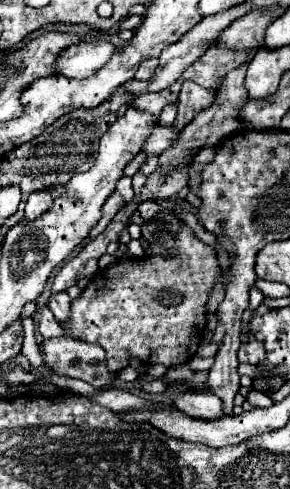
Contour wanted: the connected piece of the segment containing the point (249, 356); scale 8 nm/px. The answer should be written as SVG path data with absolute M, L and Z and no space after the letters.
M248 328L246 330L246 336L248 336L248 342L240 344L240 350L238 350L238 360L240 362L248 362L248 364L262 364L266 362L266 350L264 350L264 344L262 342L256 342L252 330Z

